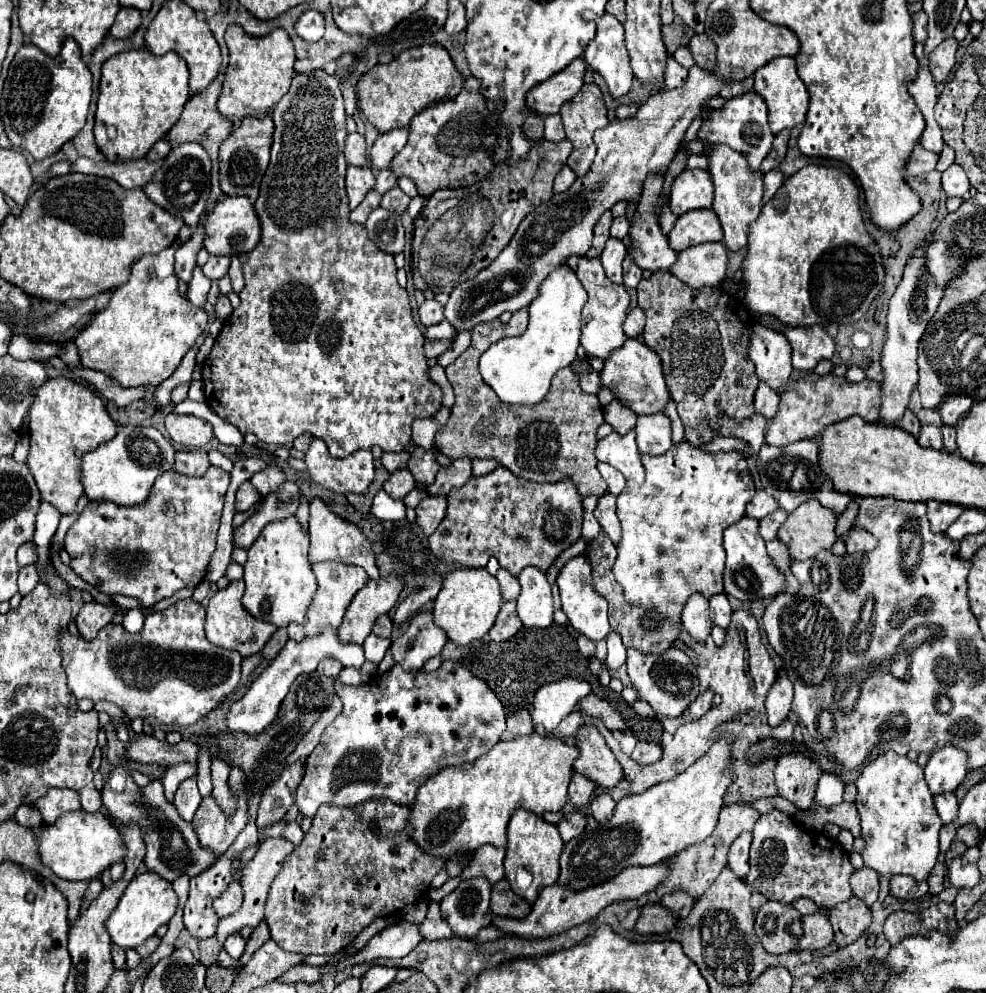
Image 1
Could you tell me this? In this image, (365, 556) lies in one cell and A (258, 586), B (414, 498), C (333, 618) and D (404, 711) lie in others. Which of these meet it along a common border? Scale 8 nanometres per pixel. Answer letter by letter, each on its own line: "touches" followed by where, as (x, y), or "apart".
A: touches (309, 545)
B: apart
C: touches (346, 564)
D: apart

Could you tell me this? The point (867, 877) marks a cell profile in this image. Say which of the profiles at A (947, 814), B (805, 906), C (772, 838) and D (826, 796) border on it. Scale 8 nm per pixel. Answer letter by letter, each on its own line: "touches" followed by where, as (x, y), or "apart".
A: apart
B: apart
C: touches (849, 882)
D: apart

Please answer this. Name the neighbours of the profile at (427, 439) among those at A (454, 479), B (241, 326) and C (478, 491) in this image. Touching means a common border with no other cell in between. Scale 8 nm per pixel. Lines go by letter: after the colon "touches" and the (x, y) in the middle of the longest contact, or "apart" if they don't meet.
A: apart
B: touches (422, 419)
C: apart

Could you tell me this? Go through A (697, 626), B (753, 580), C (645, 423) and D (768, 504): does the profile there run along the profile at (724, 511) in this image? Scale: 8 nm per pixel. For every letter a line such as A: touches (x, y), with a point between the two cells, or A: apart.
A: touches (687, 602)
B: touches (725, 551)
C: touches (659, 454)
D: touches (749, 502)

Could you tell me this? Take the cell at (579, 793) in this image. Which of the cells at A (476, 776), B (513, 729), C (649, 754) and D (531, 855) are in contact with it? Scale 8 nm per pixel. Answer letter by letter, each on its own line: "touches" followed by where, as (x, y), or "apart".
A: touches (568, 787)
B: apart
C: apart
D: apart

